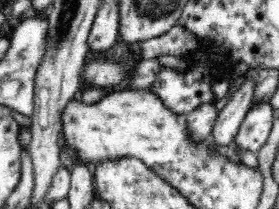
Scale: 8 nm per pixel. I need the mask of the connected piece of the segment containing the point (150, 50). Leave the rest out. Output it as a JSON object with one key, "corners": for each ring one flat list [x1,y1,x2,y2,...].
{"corners":[[179,24,174,25,168,33,140,43,141,60,150,60,162,55,189,57,199,48,194,35]]}

